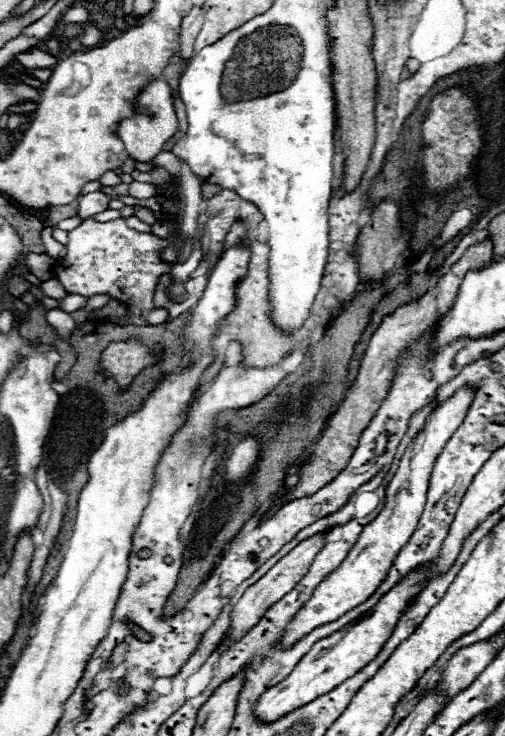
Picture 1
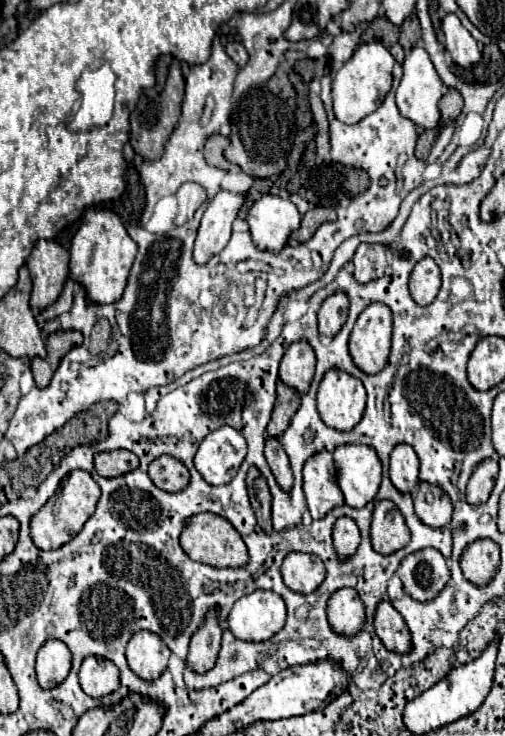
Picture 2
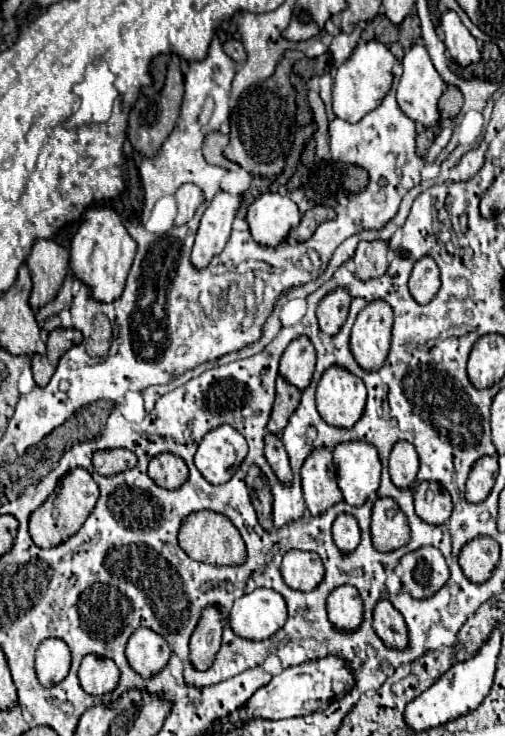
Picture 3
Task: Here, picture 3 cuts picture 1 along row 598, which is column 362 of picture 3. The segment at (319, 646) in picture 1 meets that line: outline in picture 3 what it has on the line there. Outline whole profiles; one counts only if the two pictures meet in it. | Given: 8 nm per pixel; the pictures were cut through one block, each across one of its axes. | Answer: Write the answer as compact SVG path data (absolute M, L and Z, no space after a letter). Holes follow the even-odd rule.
M330 366L318 382L316 404L324 422L338 428L350 428L364 412L366 386L342 366Z

